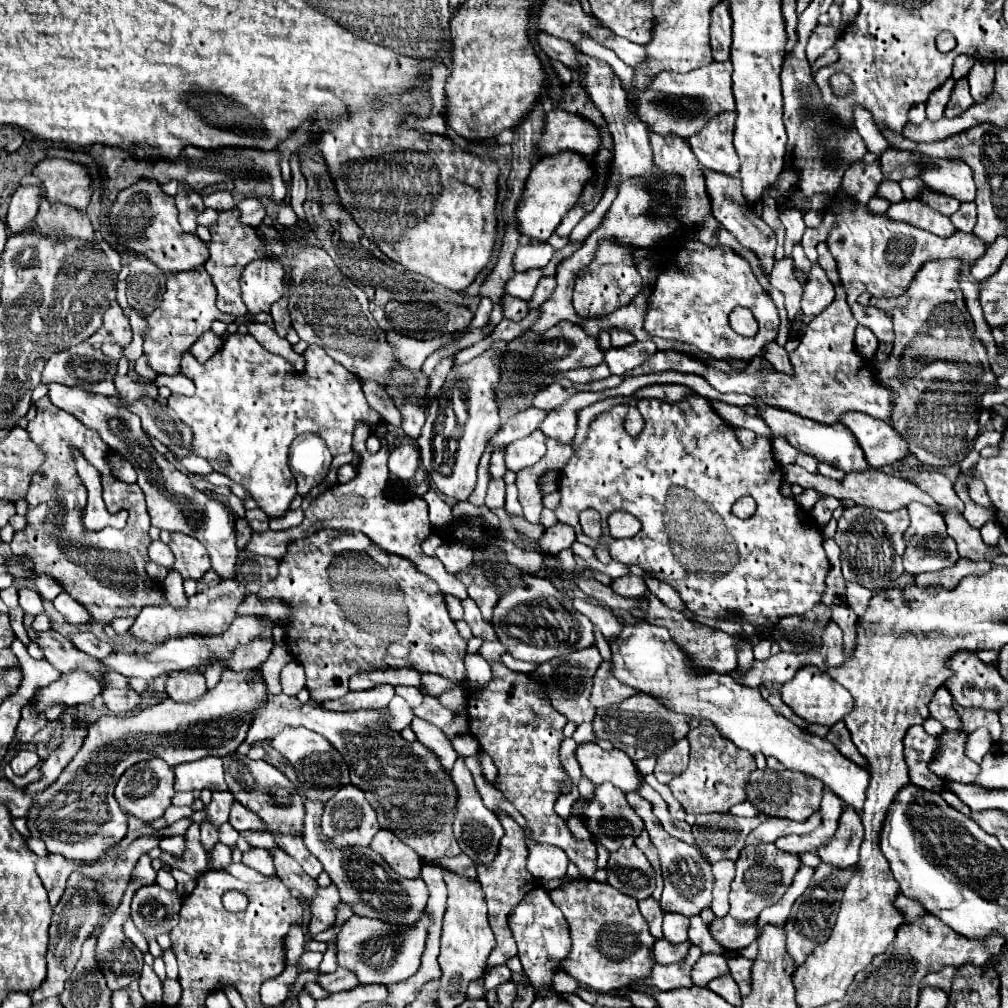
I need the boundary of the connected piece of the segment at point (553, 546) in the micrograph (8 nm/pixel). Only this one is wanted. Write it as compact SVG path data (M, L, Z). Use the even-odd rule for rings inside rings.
M559 522L547 528L543 536L539 538L539 544L543 544L543 552L551 552L551 556L559 554L565 548L571 548L573 542L575 542L573 528L567 524L559 524Z

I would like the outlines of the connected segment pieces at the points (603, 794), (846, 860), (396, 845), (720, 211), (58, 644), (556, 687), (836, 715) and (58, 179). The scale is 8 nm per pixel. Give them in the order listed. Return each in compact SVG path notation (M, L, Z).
M601 784L595 790L595 796L591 802L585 800L577 800L573 804L573 810L579 810L585 814L585 824L589 826L589 830L593 832L593 838L597 842L601 842L603 846L607 846L611 852L617 852L619 848L631 848L635 844L635 838L643 832L645 824L643 820L637 816L637 812L627 804L625 800L625 792L615 788L613 784Z
M849 806L839 818L839 828L833 834L831 842L823 848L817 848L817 856L821 862L831 864L835 868L855 866L859 860L859 844L863 840L863 824L859 814Z
M379 830L371 842L371 848L383 856L383 860L403 878L417 878L421 872L421 858L407 848L393 832Z
M705 170L705 184L707 184L707 194L711 198L711 210L713 216L737 238L737 242L745 248L749 248L751 252L755 252L755 256L759 258L759 266L763 270L765 276L771 274L771 268L775 264L775 234L773 230L753 212L747 208L743 194L741 194L741 180L727 176L727 174L719 174L719 172L711 172Z
M25 616L25 628L27 628L27 636L31 642L39 644L39 648L43 650L45 654L45 660L55 668L59 670L61 674L65 672L71 672L71 668L77 668L79 664L83 664L83 668L87 668L87 672L91 674L99 674L101 676L101 668L99 666L99 660L97 658L91 658L89 654L83 654L81 650L77 650L69 640L67 636L55 632L55 630L47 630L47 632L37 632L33 628L33 616Z
M591 646L585 650L569 652L567 656L559 658L559 660L549 660L547 664L539 664L539 668L533 672L533 676L539 676L539 680L543 680L543 688L547 692L549 700L553 702L557 712L567 716L567 720L571 720L575 724L591 722L595 718L595 706L589 702L589 696L591 696L593 676L601 662L603 662L603 658L601 658L597 646Z
M803 668L803 672L797 672L791 684L783 684L781 700L805 722L821 724L821 726L833 726L835 722L843 720L853 708L851 692L843 688L839 682L831 680L827 672L819 672L819 668Z
M45 158L33 170L41 178L45 188L45 198L51 202L61 202L79 210L85 210L93 188L89 168L75 160L63 158Z

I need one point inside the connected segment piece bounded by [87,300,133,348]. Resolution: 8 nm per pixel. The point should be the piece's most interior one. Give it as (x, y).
(116, 329)

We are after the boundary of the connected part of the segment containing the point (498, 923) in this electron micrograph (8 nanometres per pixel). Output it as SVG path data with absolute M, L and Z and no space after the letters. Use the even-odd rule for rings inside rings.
M497 814L503 828L505 828L505 836L499 844L499 856L495 856L495 864L491 864L491 868L483 868L483 870L477 870L479 872L479 884L485 892L485 900L487 900L487 906L489 906L489 924L491 924L491 930L495 934L495 940L497 940L497 948L489 954L489 960L487 960L487 966L497 966L497 964L505 964L511 956L517 956L517 946L515 946L515 940L513 940L513 934L508 925L508 917L511 910L525 898L527 892L531 892L533 888L537 888L537 880L535 876L527 870L525 862L527 862L527 842L525 842L525 832L519 828L519 824L515 824L515 820L507 814Z

